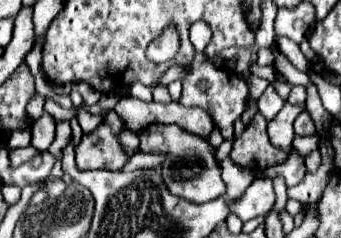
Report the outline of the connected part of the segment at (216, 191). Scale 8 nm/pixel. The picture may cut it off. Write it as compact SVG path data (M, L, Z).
M153 126L139 134L141 152L165 154L163 162L163 182L173 196L187 198L189 202L203 204L225 194L225 182L221 180L221 168L215 158L215 150L207 140L197 140L197 136L181 130L179 126Z

